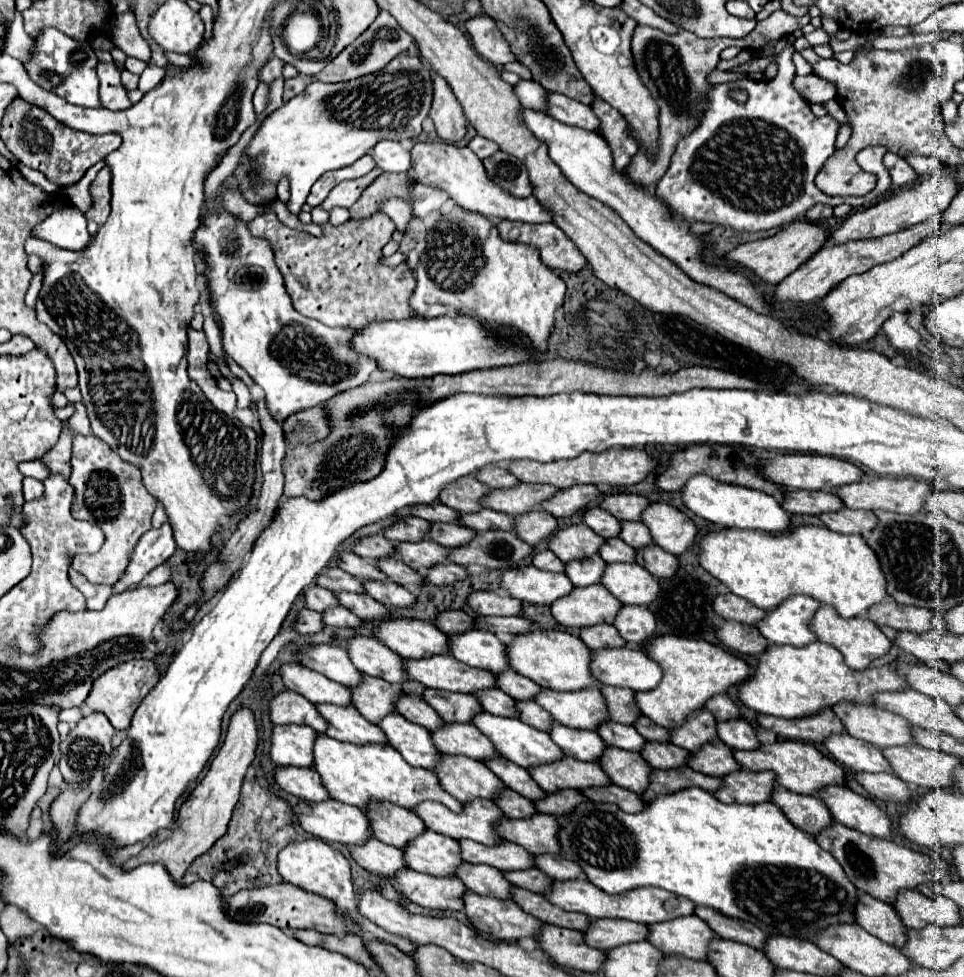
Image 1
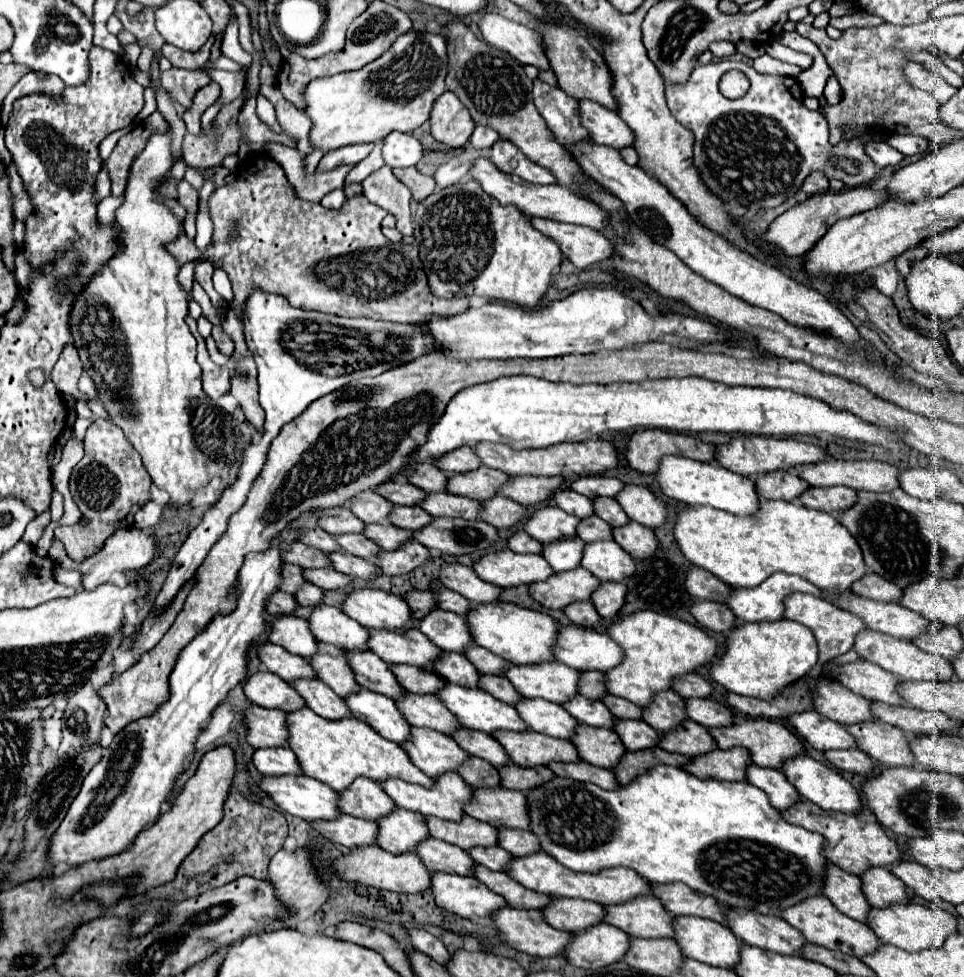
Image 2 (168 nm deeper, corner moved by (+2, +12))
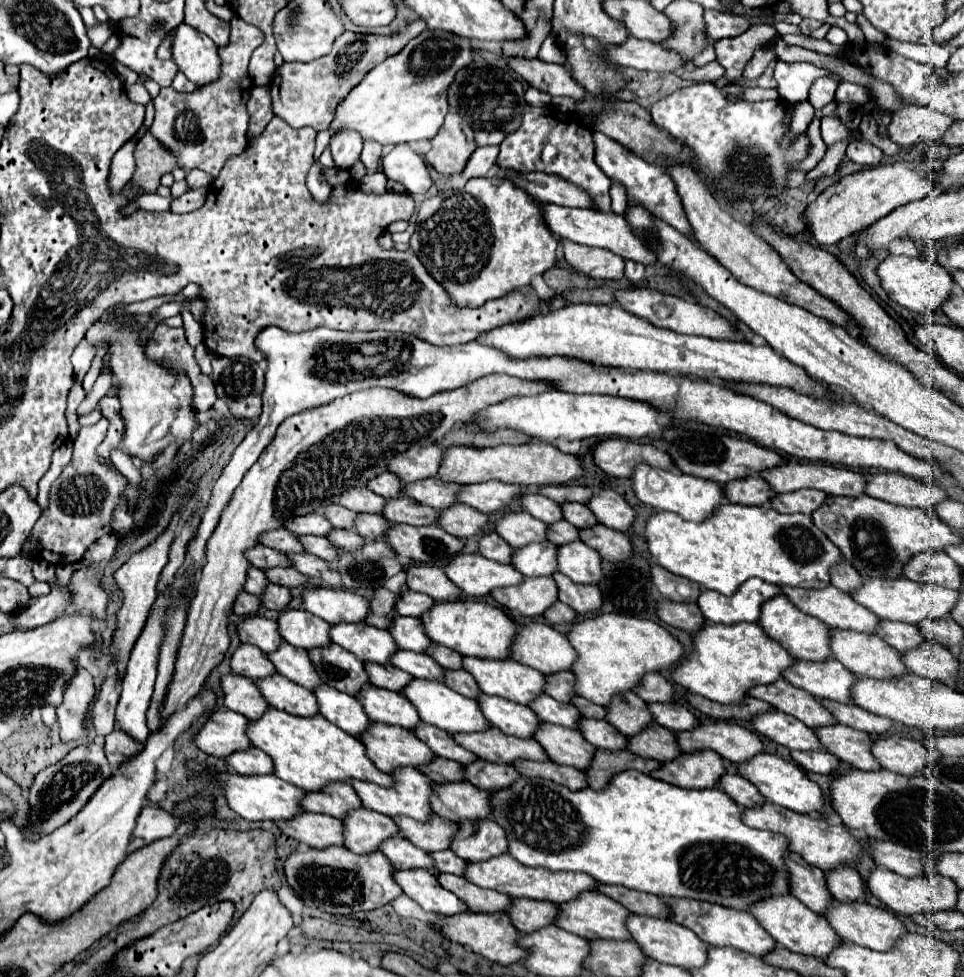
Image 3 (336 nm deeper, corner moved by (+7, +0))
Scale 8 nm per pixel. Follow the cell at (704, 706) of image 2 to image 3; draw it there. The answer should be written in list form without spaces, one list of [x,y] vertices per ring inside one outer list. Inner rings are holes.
[[[676,702],[648,704],[648,710],[650,710],[654,722],[658,722],[660,726],[674,730],[674,732],[688,730],[688,728],[694,728],[698,724],[694,714],[688,708],[684,708],[682,704],[676,704]]]

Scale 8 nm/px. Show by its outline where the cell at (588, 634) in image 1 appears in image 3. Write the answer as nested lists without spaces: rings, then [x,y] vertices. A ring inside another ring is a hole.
[[[556,600],[546,612],[544,612],[544,618],[552,624],[564,624],[564,622],[574,622],[576,618],[576,612],[572,612],[572,608],[568,608],[568,604]]]

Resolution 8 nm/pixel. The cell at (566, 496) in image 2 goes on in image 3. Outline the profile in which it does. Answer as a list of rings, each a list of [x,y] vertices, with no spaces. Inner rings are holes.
[[[520,494],[520,506],[524,512],[532,514],[534,518],[552,524],[556,520],[562,520],[560,516],[560,506],[540,494]]]

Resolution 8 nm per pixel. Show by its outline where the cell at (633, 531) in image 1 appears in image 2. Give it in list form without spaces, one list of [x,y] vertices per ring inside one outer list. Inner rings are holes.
[[[597,498],[595,500],[595,514],[609,522],[613,528],[627,524],[631,518],[625,514],[621,504],[617,504],[615,498]]]

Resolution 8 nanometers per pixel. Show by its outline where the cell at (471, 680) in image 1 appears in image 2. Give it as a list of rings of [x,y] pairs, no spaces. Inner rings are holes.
[[[417,628],[409,632],[369,630],[369,636],[369,650],[383,658],[389,666],[409,664],[431,670],[437,658],[443,656],[443,650]]]

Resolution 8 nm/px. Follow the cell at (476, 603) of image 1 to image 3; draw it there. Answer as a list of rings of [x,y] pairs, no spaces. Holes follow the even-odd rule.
[[[410,566],[406,570],[406,586],[414,592],[428,594],[438,602],[458,600],[462,594],[438,566]]]

